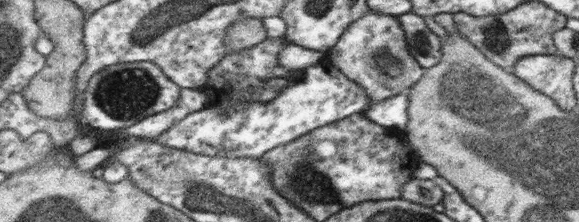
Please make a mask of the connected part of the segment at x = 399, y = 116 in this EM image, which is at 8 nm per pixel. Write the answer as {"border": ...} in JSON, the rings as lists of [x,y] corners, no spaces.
{"border":[[[394,95],[378,104],[373,104],[370,109],[366,108],[362,114],[372,122],[379,123],[380,126],[387,127],[389,130],[403,131],[407,126],[408,113],[410,108],[410,95]]]}

